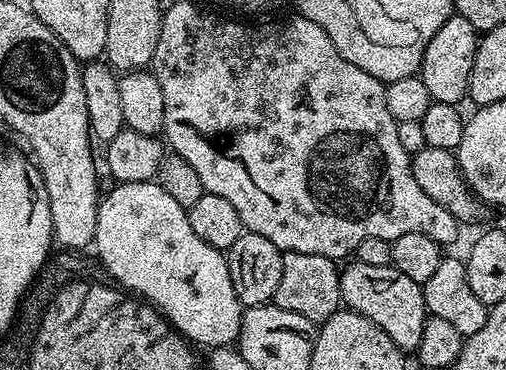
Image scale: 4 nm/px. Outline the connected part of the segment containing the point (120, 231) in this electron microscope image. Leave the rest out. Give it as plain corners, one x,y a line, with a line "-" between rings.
156,181
118,182
112,188
114,190
111,191
106,198
104,195
97,203
97,240
95,243
95,251
97,250
98,256
101,257
101,262
105,265
106,272
114,278
112,281
116,283
118,287
126,286
126,288
129,289
126,291
140,296
144,301
160,310
170,326
181,333
182,338
188,340
190,343
196,344
198,347
200,347
199,345
207,346
206,348
232,347
241,336
241,315
243,313
243,307
239,296
235,292
235,288
231,284
228,257
226,257
222,251
216,250
211,244
207,244
207,240
199,240
199,236
195,236
195,231
191,229
188,209
179,205
172,196
167,196
167,192
163,192
163,188
158,186

